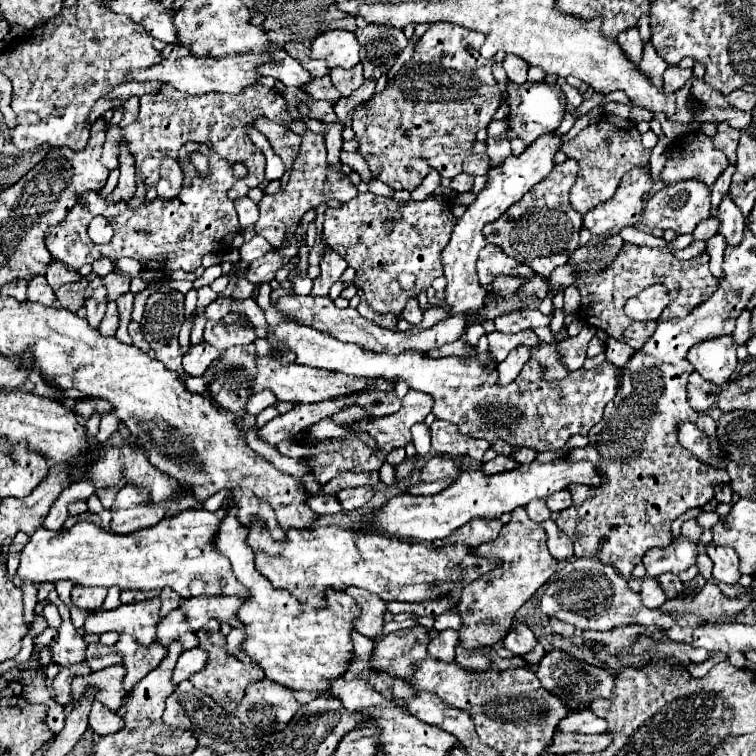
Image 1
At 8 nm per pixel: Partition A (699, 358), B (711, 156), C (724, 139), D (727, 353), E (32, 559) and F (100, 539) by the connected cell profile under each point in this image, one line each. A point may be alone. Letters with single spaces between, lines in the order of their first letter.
A D
B
C
E F

